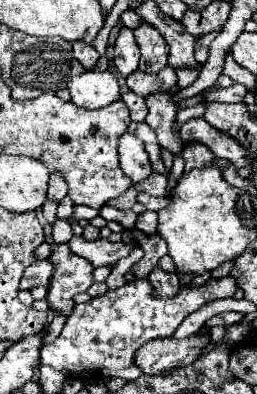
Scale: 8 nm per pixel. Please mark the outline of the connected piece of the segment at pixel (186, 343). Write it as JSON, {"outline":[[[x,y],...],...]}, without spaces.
{"outline":[[[206,325],[186,339],[156,337],[144,343],[142,351],[138,351],[136,355],[136,363],[138,367],[142,367],[144,375],[160,375],[172,367],[194,363],[194,359],[202,355],[208,343],[210,343],[210,327]]]}

